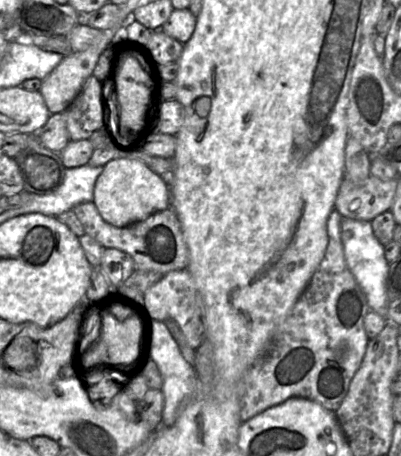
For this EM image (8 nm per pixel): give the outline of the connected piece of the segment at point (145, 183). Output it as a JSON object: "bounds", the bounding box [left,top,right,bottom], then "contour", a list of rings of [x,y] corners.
{"bounds":[93,158,170,227],"contour":[[[114,158],[103,166],[94,186],[93,202],[102,218],[115,227],[126,227],[170,207],[170,188],[142,161]]]}

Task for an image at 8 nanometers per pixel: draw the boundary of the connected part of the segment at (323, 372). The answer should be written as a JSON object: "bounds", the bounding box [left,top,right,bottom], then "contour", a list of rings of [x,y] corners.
{"bounds":[240,210,370,422],"contour":[[[333,210],[327,220],[328,245],[325,255],[306,289],[285,320],[276,328],[267,350],[244,373],[244,395],[240,418],[245,422],[264,410],[292,397],[306,398],[335,412],[346,396],[351,380],[364,358],[369,338],[364,329],[364,318],[370,311],[366,296],[351,273],[341,241],[343,216]]]}

